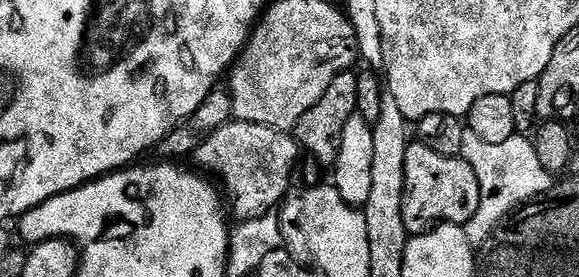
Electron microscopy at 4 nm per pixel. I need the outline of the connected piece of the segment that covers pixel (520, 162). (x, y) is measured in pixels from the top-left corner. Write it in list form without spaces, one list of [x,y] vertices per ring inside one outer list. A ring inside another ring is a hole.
[[[466,131],[461,156],[475,171],[475,179],[479,179],[479,211],[463,226],[469,244],[474,247],[480,247],[510,213],[542,197],[555,184],[554,174],[539,163],[533,141],[525,135],[515,135],[504,143],[483,143],[479,135]]]

